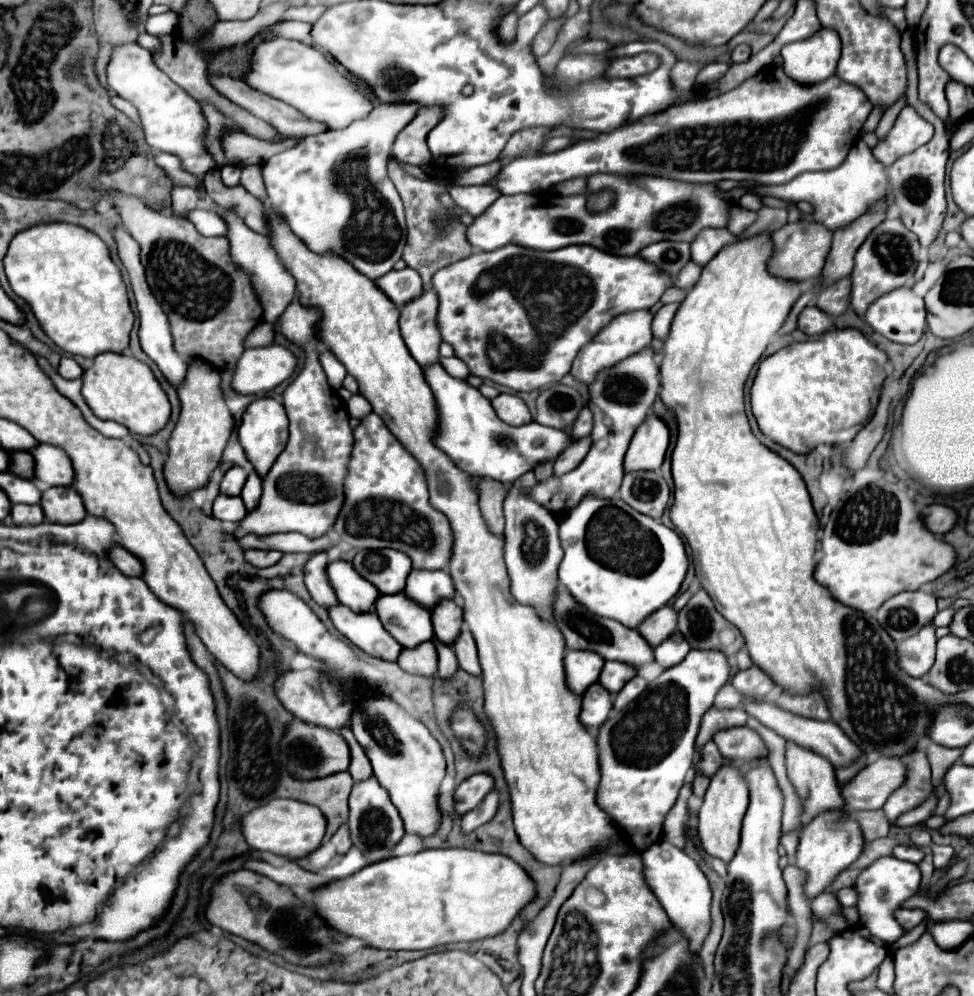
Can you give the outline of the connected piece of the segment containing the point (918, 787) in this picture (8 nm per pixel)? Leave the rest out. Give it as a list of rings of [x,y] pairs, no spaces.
[[[917,748],[915,752],[907,754],[905,764],[909,768],[907,782],[901,788],[897,788],[883,806],[883,812],[891,826],[895,826],[895,820],[903,812],[917,808],[917,804],[923,804],[923,800],[931,796],[931,768],[925,750]]]

